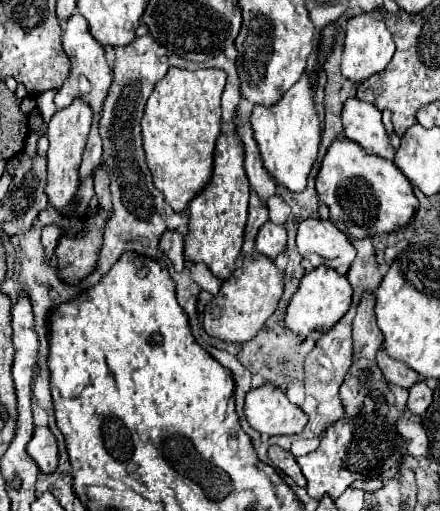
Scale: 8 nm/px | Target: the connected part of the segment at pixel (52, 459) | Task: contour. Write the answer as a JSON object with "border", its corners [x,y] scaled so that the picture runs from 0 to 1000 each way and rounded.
{"border":[[[109,834],[82,838],[73,861],[59,873],[68,896],[77,896],[91,912],[91,924],[118,928],[132,912],[132,877],[127,877],[127,857],[109,841]]]}

